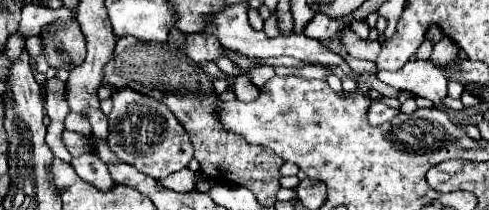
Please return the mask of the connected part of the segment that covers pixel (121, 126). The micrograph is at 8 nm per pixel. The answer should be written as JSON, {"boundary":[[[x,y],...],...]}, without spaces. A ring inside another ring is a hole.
{"boundary":[[[121,88],[113,98],[113,110],[109,114],[109,140],[119,160],[135,166],[139,172],[161,180],[169,174],[187,168],[193,158],[191,140],[173,112],[159,100],[143,96],[131,88]]]}

